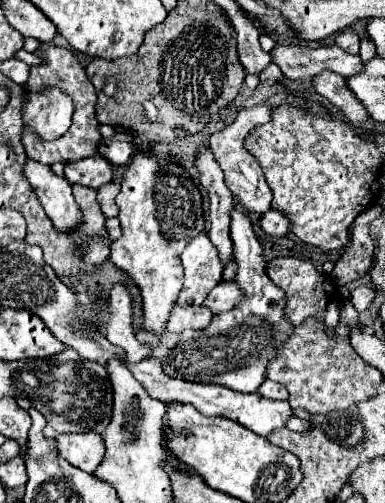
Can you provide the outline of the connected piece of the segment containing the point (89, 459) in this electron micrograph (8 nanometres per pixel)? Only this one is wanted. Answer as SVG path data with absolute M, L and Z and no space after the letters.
M88 431L88 433L66 433L56 437L56 447L60 455L70 461L74 467L94 473L94 469L104 459L104 441L102 435Z

